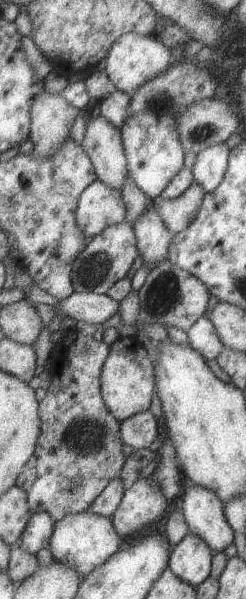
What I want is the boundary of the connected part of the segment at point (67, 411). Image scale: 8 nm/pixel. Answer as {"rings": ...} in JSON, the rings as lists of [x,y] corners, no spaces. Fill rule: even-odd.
{"rings":[[[67,328],[57,336],[60,346],[56,350],[56,364],[48,363],[51,384],[45,398],[39,402],[41,431],[36,450],[26,462],[16,486],[26,492],[30,510],[34,514],[48,512],[54,522],[60,522],[68,514],[78,514],[90,509],[94,499],[119,476],[125,463],[124,442],[121,439],[121,422],[108,410],[101,391],[101,372],[110,356],[111,345],[96,341],[93,336]]]}

